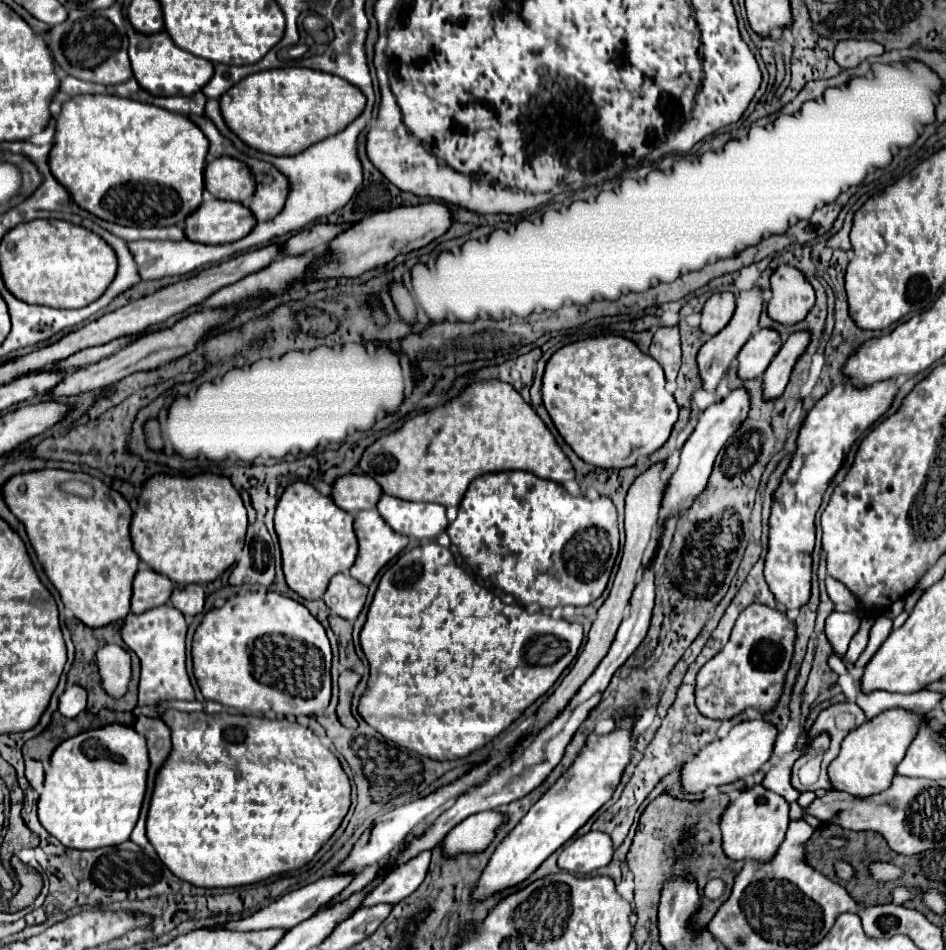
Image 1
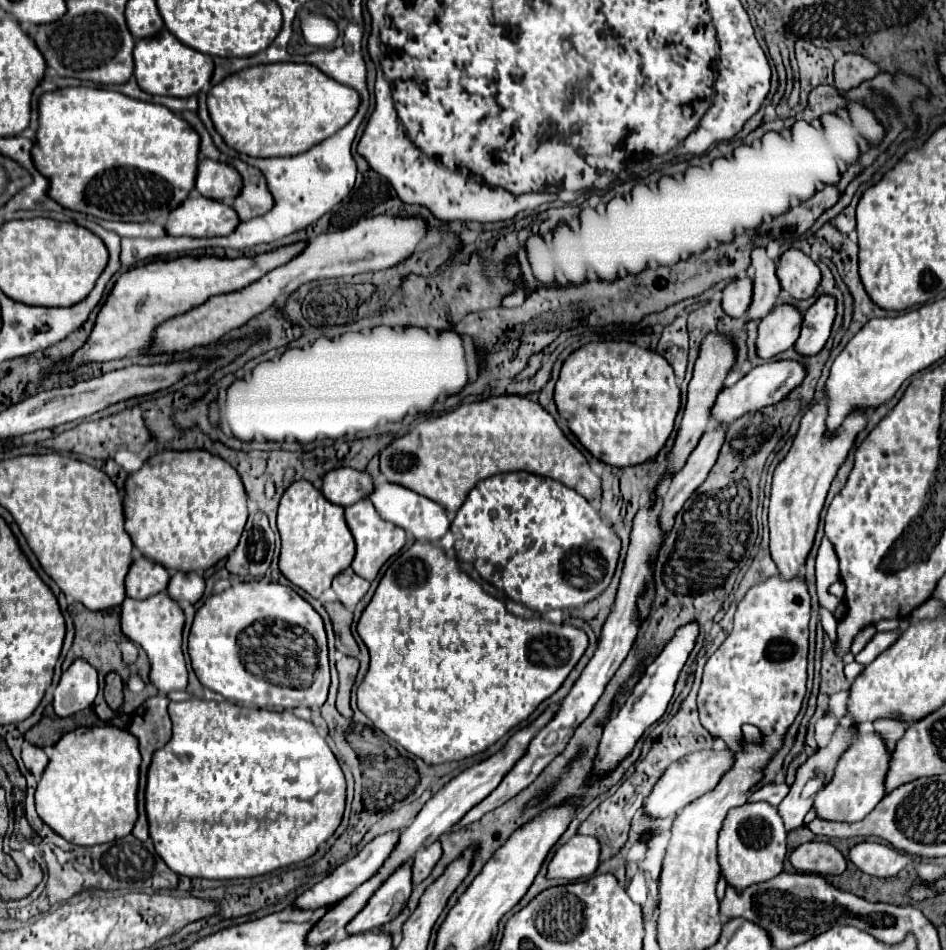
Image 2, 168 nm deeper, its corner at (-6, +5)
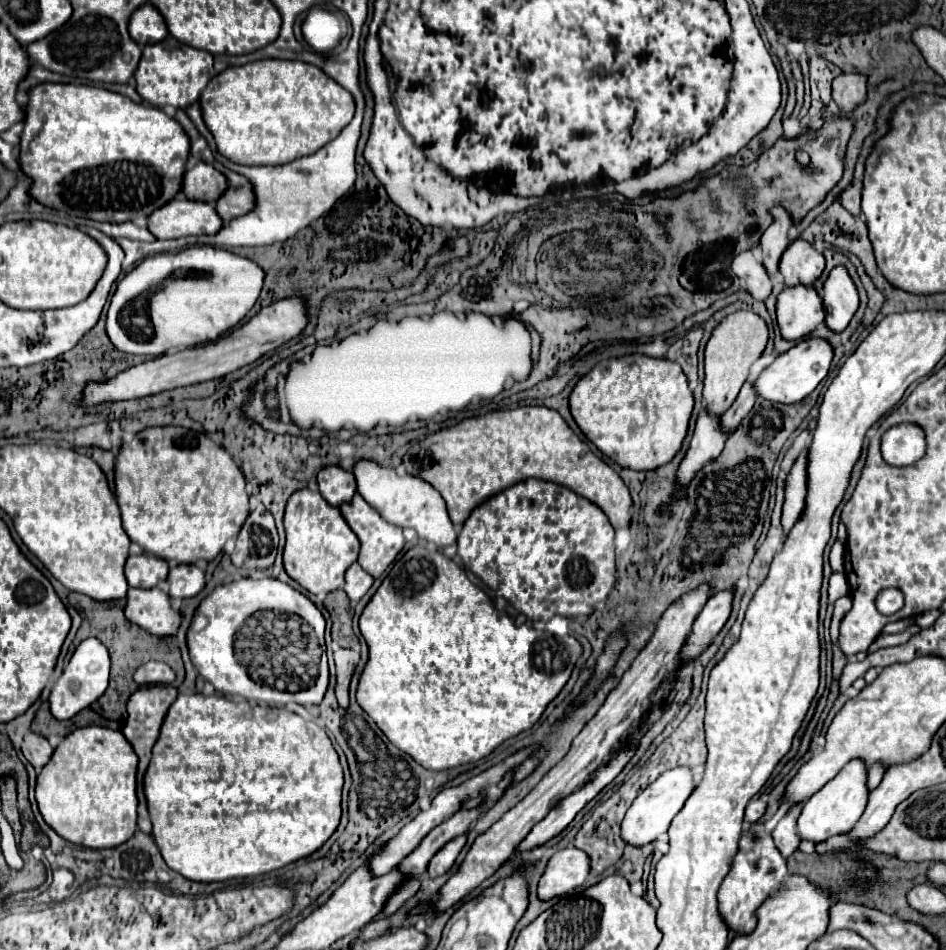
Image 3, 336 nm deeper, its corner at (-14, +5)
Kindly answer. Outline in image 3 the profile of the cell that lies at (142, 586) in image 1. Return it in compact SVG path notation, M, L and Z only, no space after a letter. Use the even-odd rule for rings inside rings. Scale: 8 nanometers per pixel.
M130 555L126 561L126 579L130 587L138 589L152 589L166 581L170 567L164 559L154 555Z

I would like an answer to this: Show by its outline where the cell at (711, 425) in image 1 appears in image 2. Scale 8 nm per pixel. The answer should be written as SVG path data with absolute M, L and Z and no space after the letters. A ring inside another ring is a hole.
M782 359L782 361L768 361L764 365L754 367L744 379L740 379L736 385L722 389L722 393L716 399L716 405L712 409L712 415L716 421L722 421L722 425L730 425L738 417L742 417L748 411L758 411L766 405L780 403L790 395L792 389L802 385L806 377L806 367L800 361L794 359Z

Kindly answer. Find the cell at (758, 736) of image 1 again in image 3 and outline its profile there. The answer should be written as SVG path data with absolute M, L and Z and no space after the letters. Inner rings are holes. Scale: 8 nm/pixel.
M678 767L678 769L670 769L666 773L662 773L654 783L650 783L632 803L632 807L628 809L624 821L622 821L622 837L626 843L630 845L646 845L650 841L654 841L658 835L666 833L672 819L676 817L676 813L680 813L682 805L686 803L686 797L690 797L690 793L694 791L694 769L686 769L686 767Z

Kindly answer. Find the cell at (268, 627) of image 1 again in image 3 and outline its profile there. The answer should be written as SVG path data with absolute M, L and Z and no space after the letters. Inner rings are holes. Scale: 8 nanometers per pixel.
M240 579L216 587L198 607L208 617L208 625L200 633L188 633L190 659L198 673L214 685L222 695L240 695L248 701L262 703L300 703L318 705L330 683L328 657L324 641L324 615L318 607L294 587L272 579Z

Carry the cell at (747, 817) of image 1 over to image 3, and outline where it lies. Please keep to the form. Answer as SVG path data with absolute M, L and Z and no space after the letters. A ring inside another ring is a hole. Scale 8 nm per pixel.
M750 823L744 827L744 833L738 841L738 851L732 857L730 873L720 885L718 901L720 901L720 913L728 927L732 927L736 933L750 933L756 927L754 911L764 903L764 899L780 887L782 881L788 877L786 859L782 853L778 853L778 847L774 845L772 831L768 829L768 823Z

